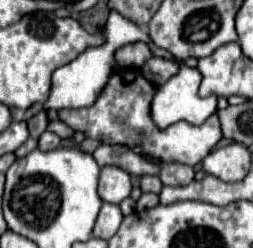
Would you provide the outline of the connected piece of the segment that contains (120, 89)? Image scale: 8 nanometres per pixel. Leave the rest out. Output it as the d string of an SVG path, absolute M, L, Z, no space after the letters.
M122 69L122 71L118 71L118 73L114 73L110 77L110 81L106 83L102 95L98 97L98 101L92 107L86 107L86 109L62 109L60 119L64 123L68 123L72 129L84 131L86 137L100 139L102 143L104 141L114 141L114 143L120 143L120 145L130 145L130 149L134 149L136 153L140 153L140 155L150 153L154 157L160 157L166 163L168 161L178 161L178 163L186 163L186 165L196 165L220 143L222 131L220 131L216 115L212 115L200 127L192 127L192 125L186 125L184 121L180 121L178 125L170 125L170 129L166 129L166 133L158 133L158 127L154 125L154 121L150 121L150 97L154 97L154 85L150 85L150 81L146 81L138 69Z

